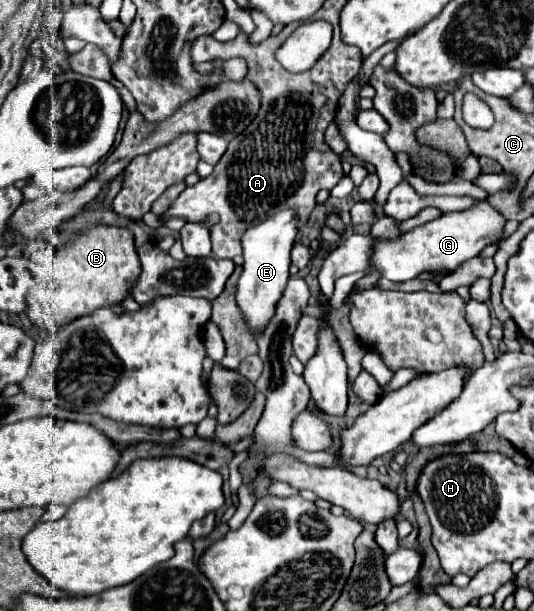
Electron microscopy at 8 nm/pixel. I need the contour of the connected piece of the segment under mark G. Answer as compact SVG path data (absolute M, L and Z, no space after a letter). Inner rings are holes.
M479 201L467 211L443 213L439 219L419 225L397 239L375 239L367 273L379 273L381 277L399 283L415 279L421 273L455 271L463 261L477 257L485 245L501 241L503 223L505 219L487 201Z

